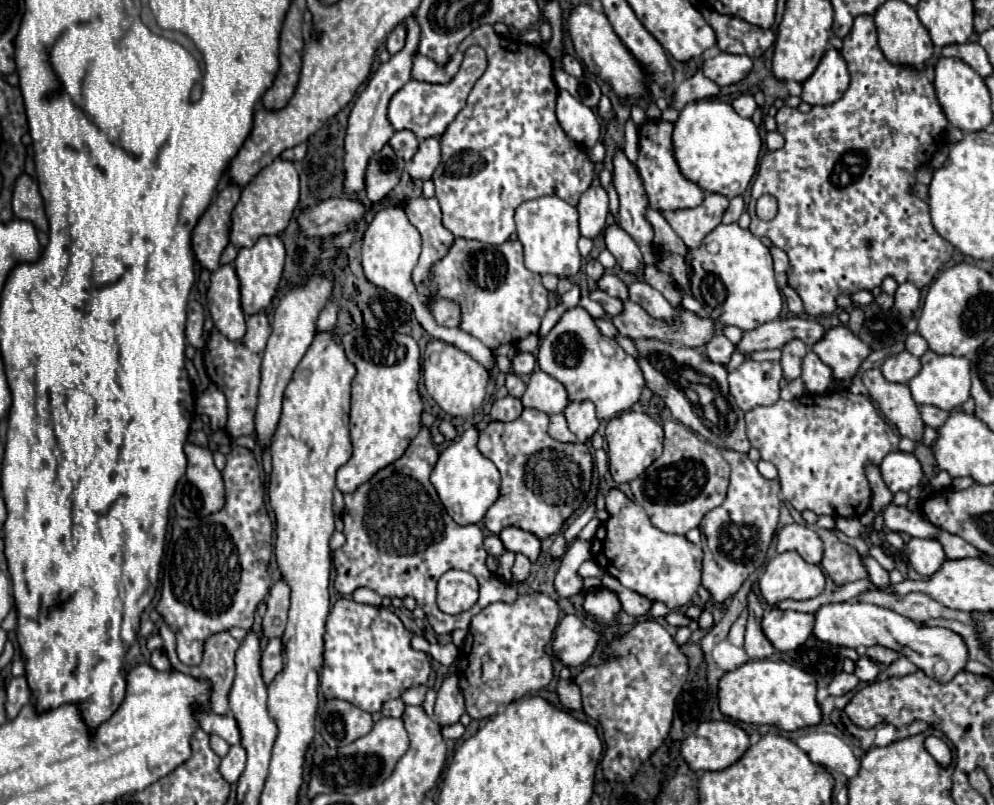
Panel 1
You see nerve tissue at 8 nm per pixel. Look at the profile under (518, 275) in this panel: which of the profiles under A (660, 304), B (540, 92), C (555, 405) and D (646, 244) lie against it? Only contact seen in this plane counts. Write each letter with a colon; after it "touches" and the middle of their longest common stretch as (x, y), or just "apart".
A: apart
B: touches (481, 241)
C: apart
D: apart

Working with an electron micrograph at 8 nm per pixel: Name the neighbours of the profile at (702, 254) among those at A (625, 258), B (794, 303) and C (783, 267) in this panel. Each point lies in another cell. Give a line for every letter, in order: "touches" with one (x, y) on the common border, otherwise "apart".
A: apart
B: touches (781, 293)
C: touches (772, 263)

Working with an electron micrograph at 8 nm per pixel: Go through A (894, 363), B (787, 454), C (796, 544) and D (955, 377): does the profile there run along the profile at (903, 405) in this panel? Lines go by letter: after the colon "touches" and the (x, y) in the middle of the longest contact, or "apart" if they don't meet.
A: touches (890, 380)
B: touches (888, 422)
C: apart
D: touches (911, 395)

